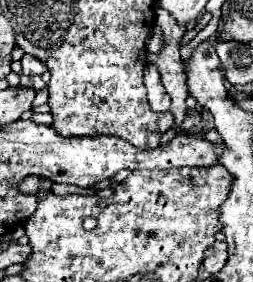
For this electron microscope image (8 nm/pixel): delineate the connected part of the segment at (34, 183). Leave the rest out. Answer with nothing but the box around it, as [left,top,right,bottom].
[18,176,46,198]

